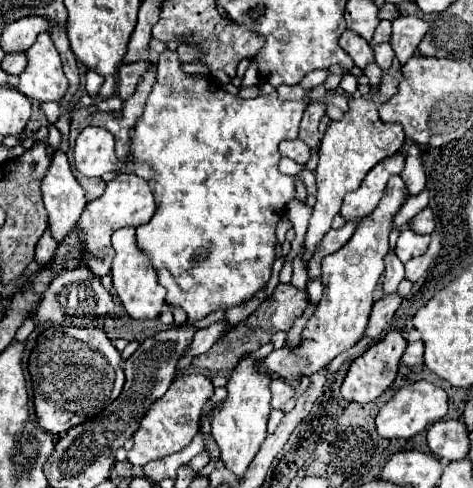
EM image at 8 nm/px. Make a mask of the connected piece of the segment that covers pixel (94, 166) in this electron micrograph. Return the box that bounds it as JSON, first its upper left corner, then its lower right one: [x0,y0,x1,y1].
[75,49,307,323]

